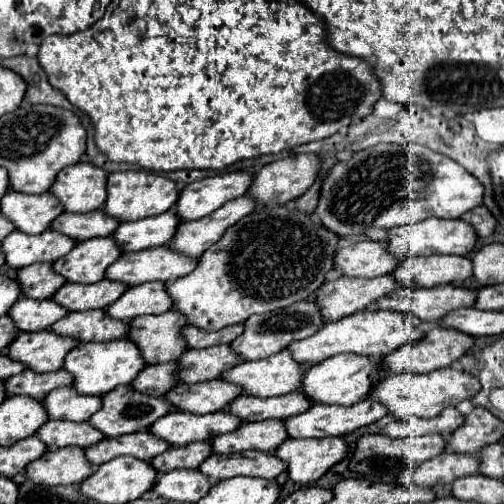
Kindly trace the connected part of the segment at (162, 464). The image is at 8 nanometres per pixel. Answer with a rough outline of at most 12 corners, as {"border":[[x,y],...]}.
{"border":[[210,442],[172,446],[152,460],[158,474],[198,468],[212,454]]}

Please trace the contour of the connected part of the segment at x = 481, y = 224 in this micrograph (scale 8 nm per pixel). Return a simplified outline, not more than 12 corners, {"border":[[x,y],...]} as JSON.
{"border":[[486,206],[468,210],[462,220],[472,224],[480,238],[496,228],[496,218]]}

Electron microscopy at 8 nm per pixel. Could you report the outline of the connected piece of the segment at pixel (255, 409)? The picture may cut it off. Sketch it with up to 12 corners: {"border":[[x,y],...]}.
{"border":[[300,392],[256,398],[242,394],[226,410],[242,422],[286,420],[312,402]]}

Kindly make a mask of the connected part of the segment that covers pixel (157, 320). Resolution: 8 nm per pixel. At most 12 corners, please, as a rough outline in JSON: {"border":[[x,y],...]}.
{"border":[[176,310],[138,316],[128,338],[148,364],[178,360],[188,350],[188,320]]}

